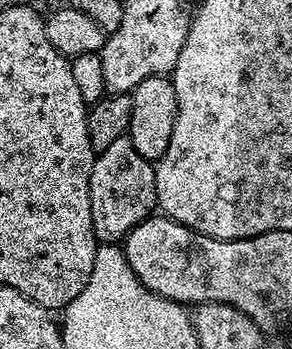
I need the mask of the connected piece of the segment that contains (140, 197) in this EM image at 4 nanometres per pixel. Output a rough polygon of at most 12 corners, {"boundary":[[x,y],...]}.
{"boundary":[[127,135],[96,154],[92,230],[120,243],[153,216],[156,171]]}

